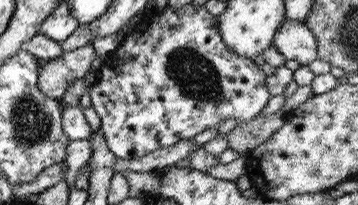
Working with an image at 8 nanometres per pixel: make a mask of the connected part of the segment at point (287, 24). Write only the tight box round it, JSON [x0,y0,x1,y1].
[271,16,317,65]

